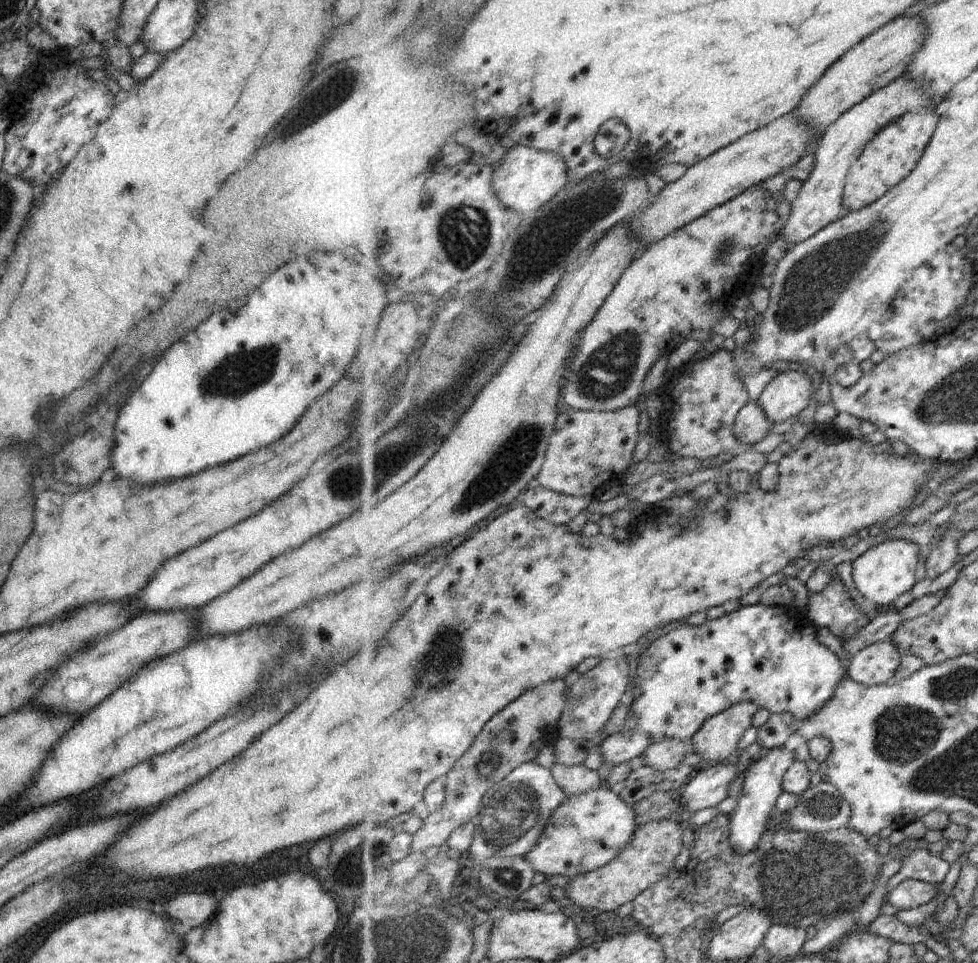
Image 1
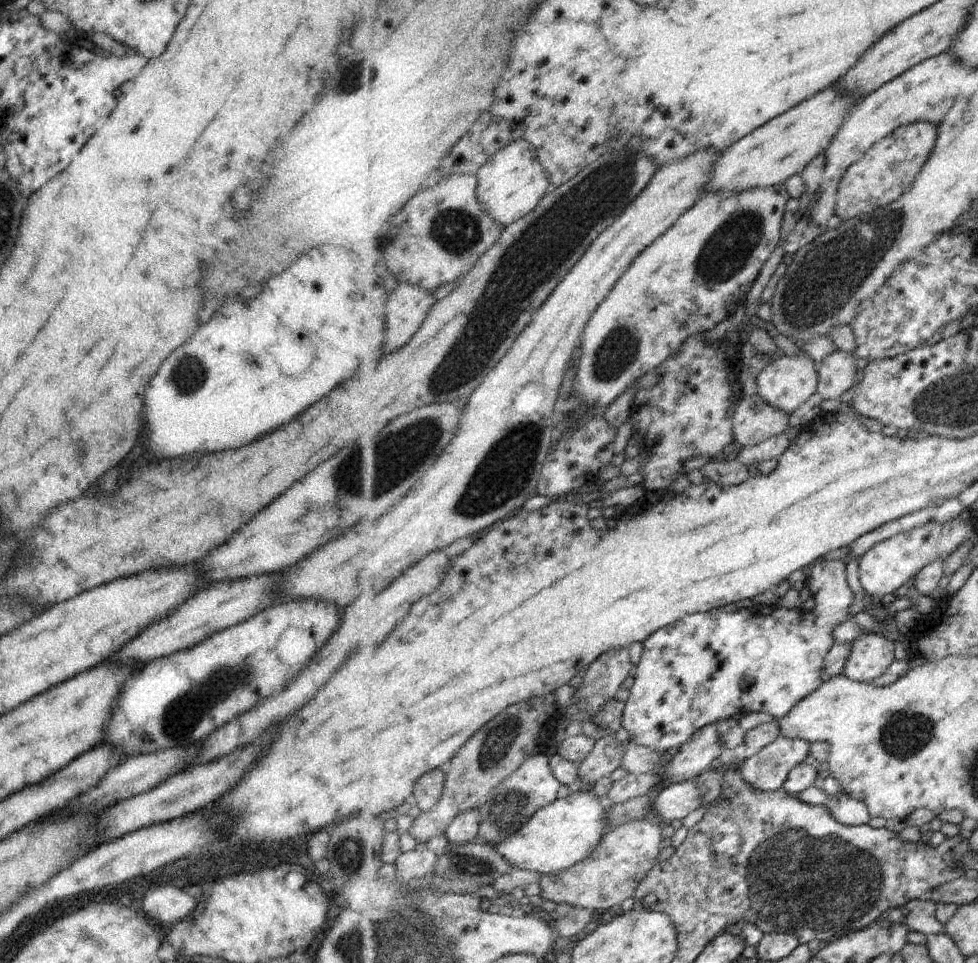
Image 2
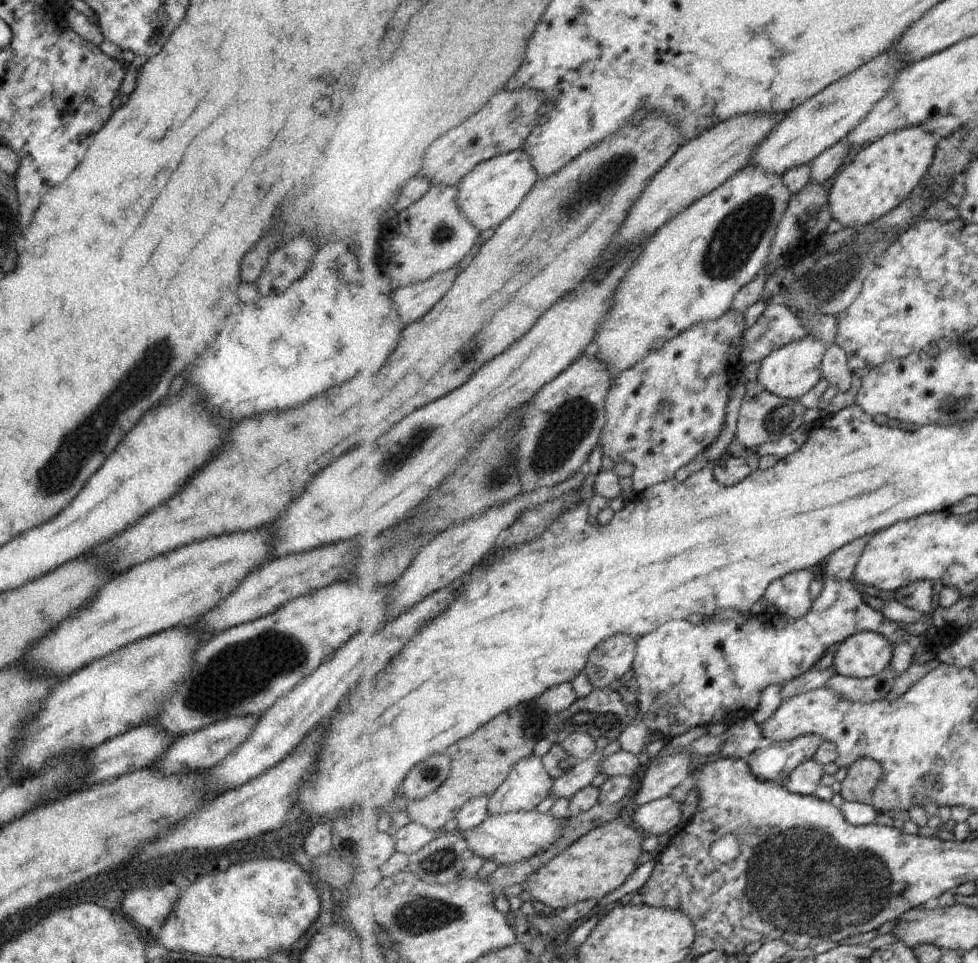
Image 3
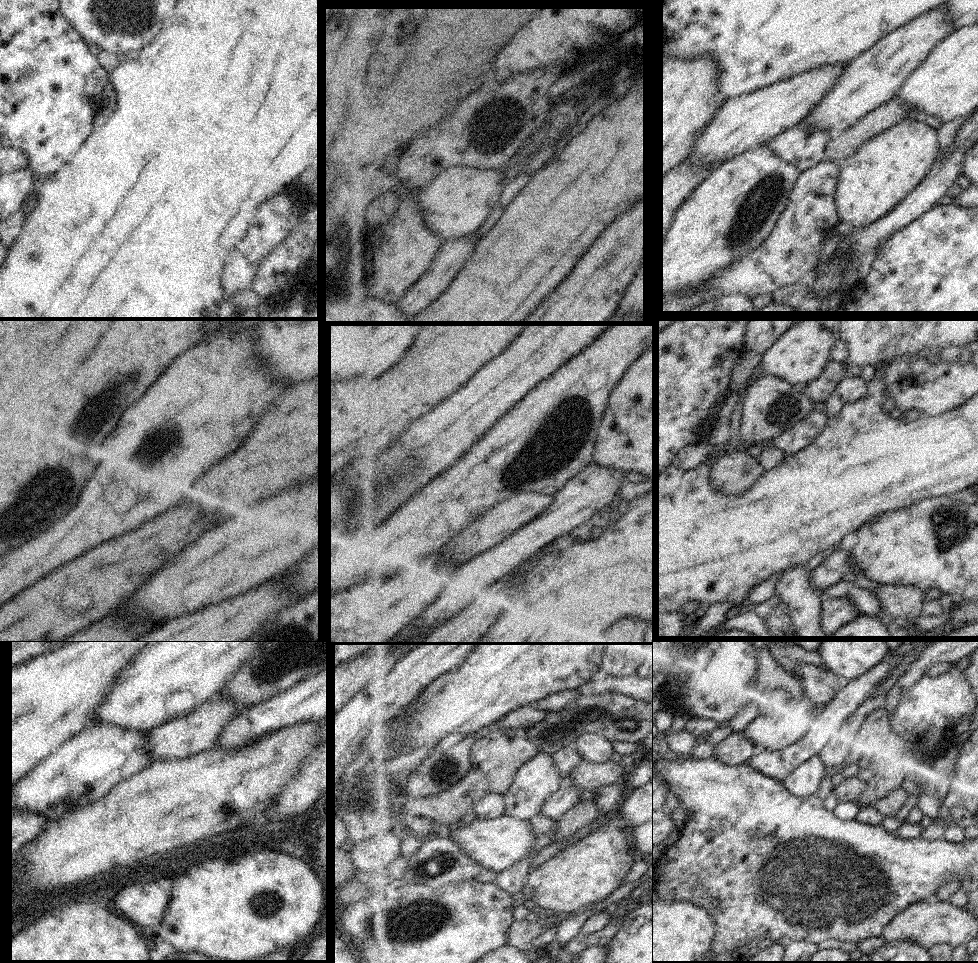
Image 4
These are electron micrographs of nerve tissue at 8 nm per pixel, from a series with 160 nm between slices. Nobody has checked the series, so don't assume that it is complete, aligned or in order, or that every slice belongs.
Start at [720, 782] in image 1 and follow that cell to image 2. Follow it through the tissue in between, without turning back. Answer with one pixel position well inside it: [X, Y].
[676, 802]

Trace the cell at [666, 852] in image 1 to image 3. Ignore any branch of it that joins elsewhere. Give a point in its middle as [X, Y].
[597, 864]

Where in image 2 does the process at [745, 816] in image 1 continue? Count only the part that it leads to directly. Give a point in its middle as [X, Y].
[768, 771]

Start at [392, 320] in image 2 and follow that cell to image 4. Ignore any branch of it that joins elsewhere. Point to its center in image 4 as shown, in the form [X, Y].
[455, 255]

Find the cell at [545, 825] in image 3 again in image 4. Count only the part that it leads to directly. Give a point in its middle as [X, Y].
[497, 844]

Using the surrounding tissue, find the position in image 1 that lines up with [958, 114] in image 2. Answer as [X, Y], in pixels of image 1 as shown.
[958, 114]

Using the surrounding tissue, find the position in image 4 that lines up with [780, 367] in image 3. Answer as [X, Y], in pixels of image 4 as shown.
[782, 359]

